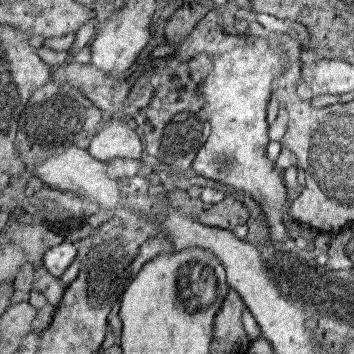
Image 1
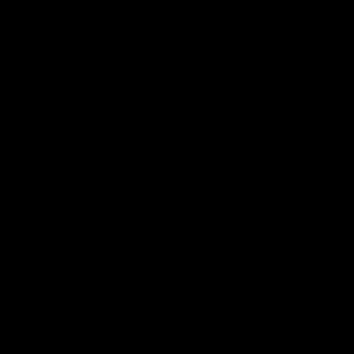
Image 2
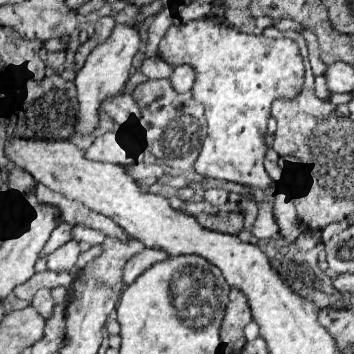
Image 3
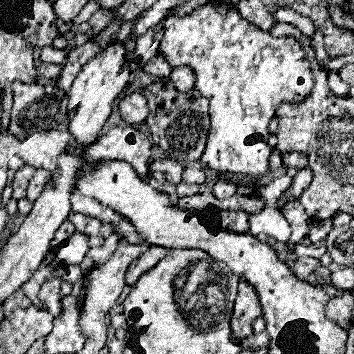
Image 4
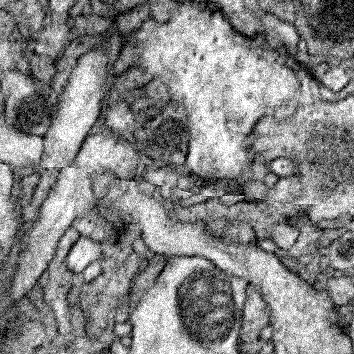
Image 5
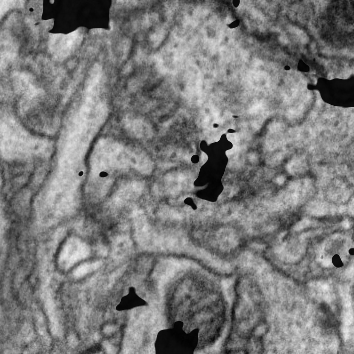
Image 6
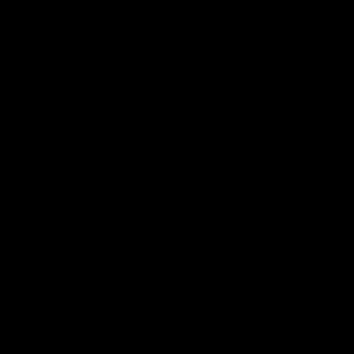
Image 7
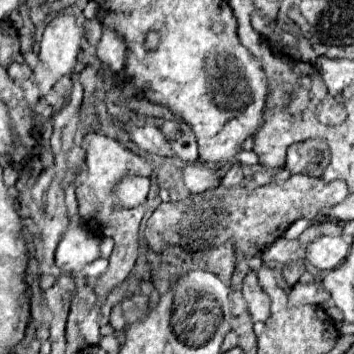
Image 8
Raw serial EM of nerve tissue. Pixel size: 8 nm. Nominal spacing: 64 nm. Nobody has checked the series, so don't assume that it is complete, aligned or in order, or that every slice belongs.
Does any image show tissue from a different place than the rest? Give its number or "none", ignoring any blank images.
none

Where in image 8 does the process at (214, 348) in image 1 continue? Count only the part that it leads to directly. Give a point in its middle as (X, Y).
(260, 304)

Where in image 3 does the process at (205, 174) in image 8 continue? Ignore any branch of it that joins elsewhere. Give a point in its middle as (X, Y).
(141, 171)

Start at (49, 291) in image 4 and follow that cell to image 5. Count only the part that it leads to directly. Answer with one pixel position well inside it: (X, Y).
(60, 280)

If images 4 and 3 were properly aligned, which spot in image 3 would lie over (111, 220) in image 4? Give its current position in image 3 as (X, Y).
(105, 227)

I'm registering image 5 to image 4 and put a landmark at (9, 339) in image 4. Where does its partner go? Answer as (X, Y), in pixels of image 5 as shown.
(14, 347)

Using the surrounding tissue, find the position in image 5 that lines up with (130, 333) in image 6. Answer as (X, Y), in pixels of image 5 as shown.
(141, 334)

